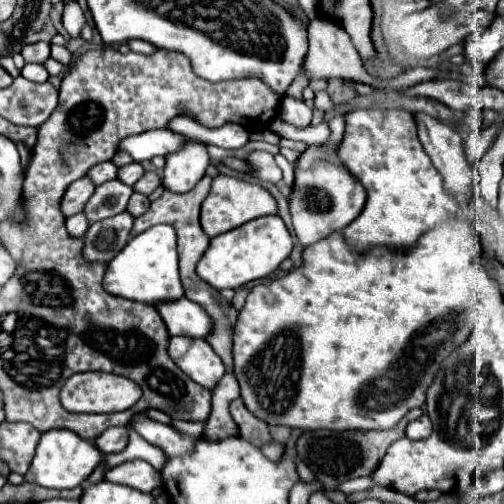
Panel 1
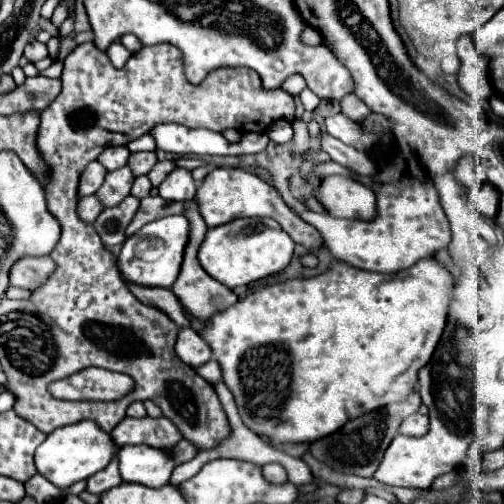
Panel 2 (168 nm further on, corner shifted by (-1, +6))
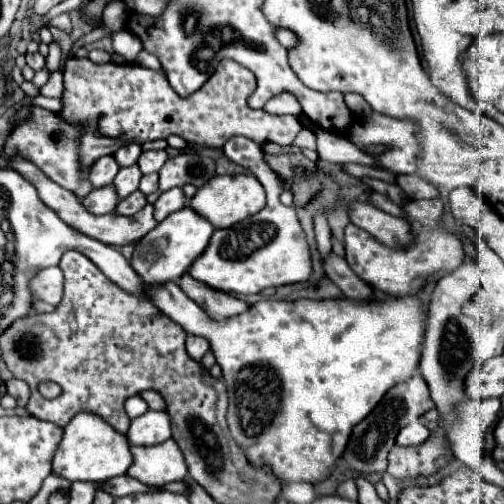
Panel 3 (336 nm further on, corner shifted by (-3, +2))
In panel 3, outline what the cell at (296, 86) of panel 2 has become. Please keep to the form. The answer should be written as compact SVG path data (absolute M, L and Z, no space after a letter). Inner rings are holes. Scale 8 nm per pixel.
M281 94L281 96L275 96L273 100L269 100L263 110L267 114L273 114L273 116L283 116L283 114L293 114L293 116L299 116L301 114L301 108L299 108L299 102L293 100L291 94Z

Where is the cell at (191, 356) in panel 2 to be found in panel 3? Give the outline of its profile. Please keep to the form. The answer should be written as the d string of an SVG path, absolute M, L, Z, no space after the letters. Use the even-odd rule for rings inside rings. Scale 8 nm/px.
M193 334L187 336L187 352L193 360L201 360L207 350L209 350L209 342L205 338L193 336Z

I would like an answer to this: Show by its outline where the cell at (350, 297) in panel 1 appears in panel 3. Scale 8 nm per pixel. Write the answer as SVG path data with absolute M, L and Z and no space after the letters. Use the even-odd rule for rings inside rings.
M145 284L145 292L149 292L149 300L157 306L159 312L169 316L173 322L177 322L187 334L205 336L211 344L211 350L217 358L217 364L223 370L223 378L229 390L229 410L227 410L227 422L231 436L237 440L237 444L243 448L245 456L249 456L251 464L265 464L267 468L273 468L273 474L281 482L307 482L307 484L319 484L325 478L329 478L335 462L341 458L341 452L345 452L345 444L349 442L353 426L357 426L383 398L383 394L413 376L415 368L419 366L419 350L423 340L423 324L425 324L425 306L415 296L403 296L403 298L377 298L375 302L357 302L357 300L297 300L297 302L285 302L285 300L263 300L251 306L245 314L235 316L231 320L211 320L205 316L205 312L181 290L179 284L163 284L161 288L153 288L153 284Z

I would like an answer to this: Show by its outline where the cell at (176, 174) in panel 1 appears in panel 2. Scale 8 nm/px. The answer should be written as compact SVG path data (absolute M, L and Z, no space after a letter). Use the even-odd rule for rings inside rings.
M175 168L159 186L159 196L165 200L191 200L197 192L197 184L187 168Z

